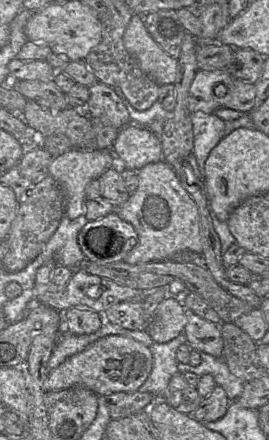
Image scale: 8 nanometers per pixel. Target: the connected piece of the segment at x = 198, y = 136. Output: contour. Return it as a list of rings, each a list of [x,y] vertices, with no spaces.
[[[218,108],[213,114],[190,114],[193,131],[192,154],[195,156],[203,182],[205,161],[210,151],[225,136],[226,122],[238,119],[242,114],[244,113],[228,108]]]

